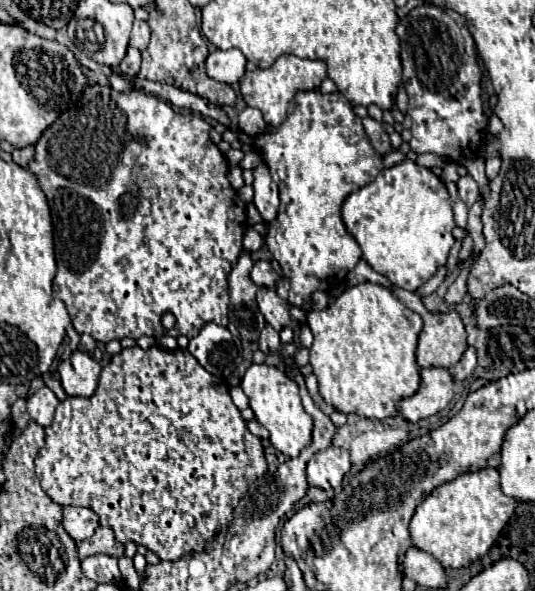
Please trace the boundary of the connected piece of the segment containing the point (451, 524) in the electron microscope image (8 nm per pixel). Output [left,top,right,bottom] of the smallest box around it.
[410,469,516,567]

